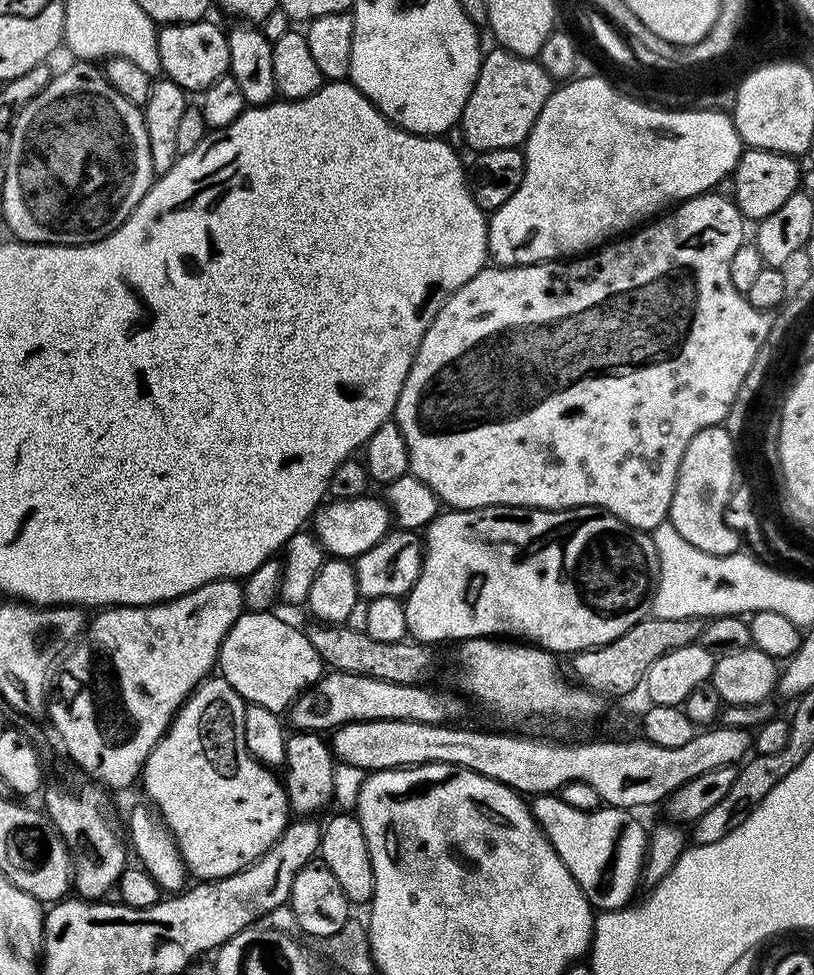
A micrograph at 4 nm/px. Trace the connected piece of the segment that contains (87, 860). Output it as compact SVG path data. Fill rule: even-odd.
M58 784L49 786L42 792L42 808L72 855L73 889L81 899L90 902L105 899L105 895L119 883L122 870L128 866L127 845L103 815L106 810L105 793L94 786L88 786L92 788L84 788L80 792L66 792Z

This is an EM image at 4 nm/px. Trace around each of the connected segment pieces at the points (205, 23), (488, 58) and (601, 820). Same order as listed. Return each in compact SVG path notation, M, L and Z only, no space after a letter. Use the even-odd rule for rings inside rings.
M205 18L189 24L166 24L157 34L158 56L161 58L163 75L182 86L189 94L203 93L204 89L214 86L218 78L229 75L228 33L223 27L220 29L210 21L211 19Z
M492 46L489 52L487 49L483 53L474 90L470 90L470 98L466 98L466 106L460 115L458 132L464 135L473 153L520 148L553 91L552 76L542 70L539 59Z
M556 794L537 795L530 807L536 825L544 831L593 909L615 910L633 903L632 895L642 884L649 833L629 809L601 806L592 812L574 810Z

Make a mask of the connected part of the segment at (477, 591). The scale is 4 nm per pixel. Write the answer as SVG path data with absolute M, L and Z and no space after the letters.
M490 506L489 508L462 508L444 510L433 518L422 536L424 561L418 582L409 590L404 600L406 626L411 639L429 646L437 646L443 640L463 642L477 638L519 638L531 642L553 654L585 652L587 648L597 648L606 642L614 642L630 626L634 626L652 612L652 600L660 581L660 550L651 535L630 527L622 518L604 511L603 508L511 508L510 506Z

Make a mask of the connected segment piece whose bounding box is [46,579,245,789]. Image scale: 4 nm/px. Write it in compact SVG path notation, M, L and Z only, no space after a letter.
M239 579L215 580L162 604L108 606L87 621L82 633L84 644L77 643L71 649L60 673L55 673L51 681L46 720L60 735L69 758L92 779L89 781L108 789L128 788L141 779L144 763L172 725L176 713L192 691L213 675L222 642L230 626L245 611L243 588Z

